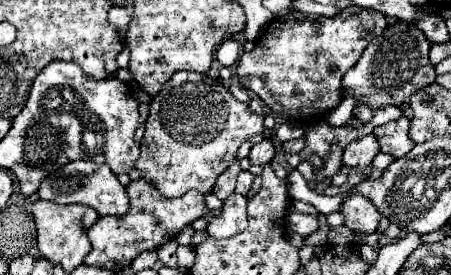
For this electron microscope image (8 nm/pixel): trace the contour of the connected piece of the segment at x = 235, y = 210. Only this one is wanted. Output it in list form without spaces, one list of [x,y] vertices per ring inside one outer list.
[[[232,193],[222,207],[222,215],[208,223],[208,235],[214,239],[226,239],[246,229],[246,197]]]

